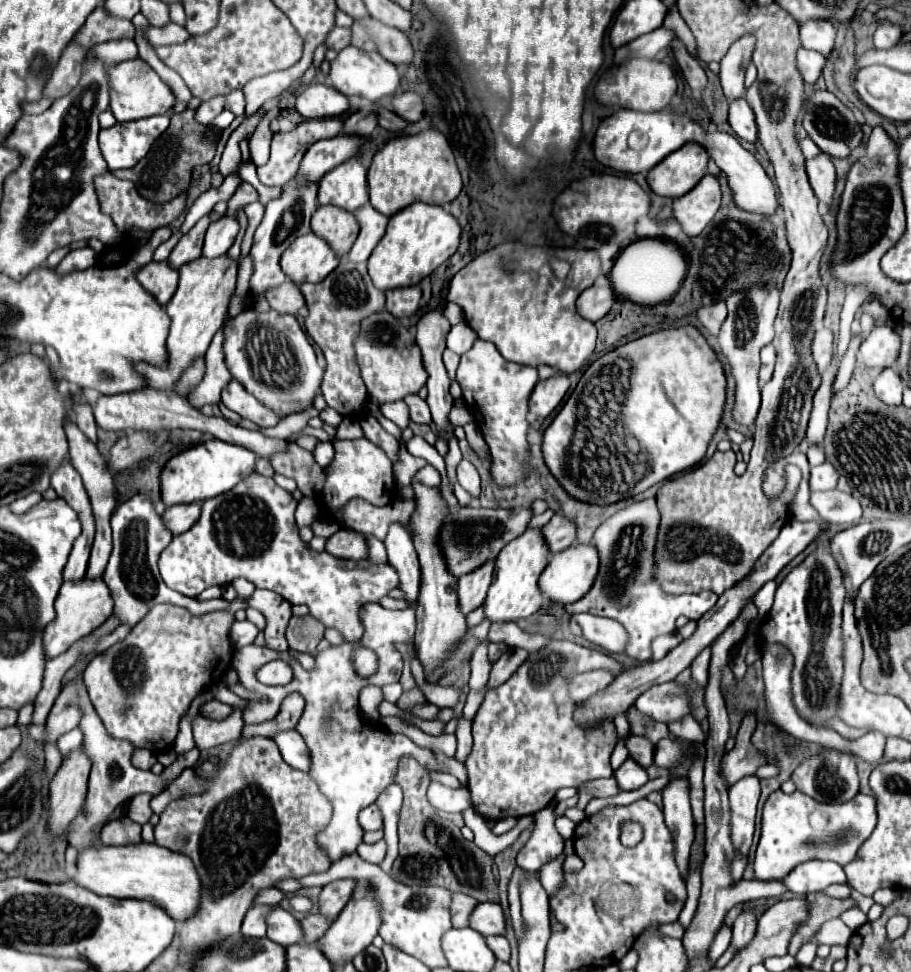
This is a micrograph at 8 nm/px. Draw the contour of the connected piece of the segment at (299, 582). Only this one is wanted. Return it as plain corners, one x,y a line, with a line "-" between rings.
254,472
238,486
234,486
234,490
202,502
202,516
198,524
194,524
188,532
176,536
168,544
168,548
160,554
158,568
162,580
166,582
168,588
184,596
198,596
204,588
224,586
230,584
234,578
242,576
254,582
256,588
266,588
280,594
290,604
306,604
310,608
310,614
316,620
320,620
324,626
338,630
344,636
344,642
350,644
358,642
364,634
362,622
358,618
360,606
366,602
378,602
392,588
396,588
398,574
394,572
392,566
374,566
370,560
348,562
334,558
328,552
310,550
298,538
294,510
296,510
296,500
290,496
290,492
276,486
272,478
264,478

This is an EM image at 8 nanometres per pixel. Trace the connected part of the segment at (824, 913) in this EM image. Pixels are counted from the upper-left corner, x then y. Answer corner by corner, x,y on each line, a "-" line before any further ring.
808,894
806,898
810,900
810,920
806,924
802,924
798,934
792,938
790,948
788,948
788,954
792,954
792,956
798,952
802,942
812,938
812,934
820,928
822,922
836,918
840,912
848,910
850,906
856,906
852,898
836,900
836,898
830,898
830,896
824,896
824,894

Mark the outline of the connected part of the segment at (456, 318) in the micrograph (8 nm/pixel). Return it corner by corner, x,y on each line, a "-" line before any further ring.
452,302
446,304
446,312
444,314
446,314
446,318
448,318
450,324
458,324
458,322
464,320
464,314
462,314
460,306
458,304
452,304

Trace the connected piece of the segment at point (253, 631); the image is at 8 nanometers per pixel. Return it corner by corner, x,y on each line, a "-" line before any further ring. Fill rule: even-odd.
244,620
244,622
234,622
232,624
232,630
230,630
232,634
232,644
236,646
236,648
242,648
242,646
246,646
246,644
252,644
254,642
254,638
256,638
256,634
258,634
258,628
250,622
250,620

